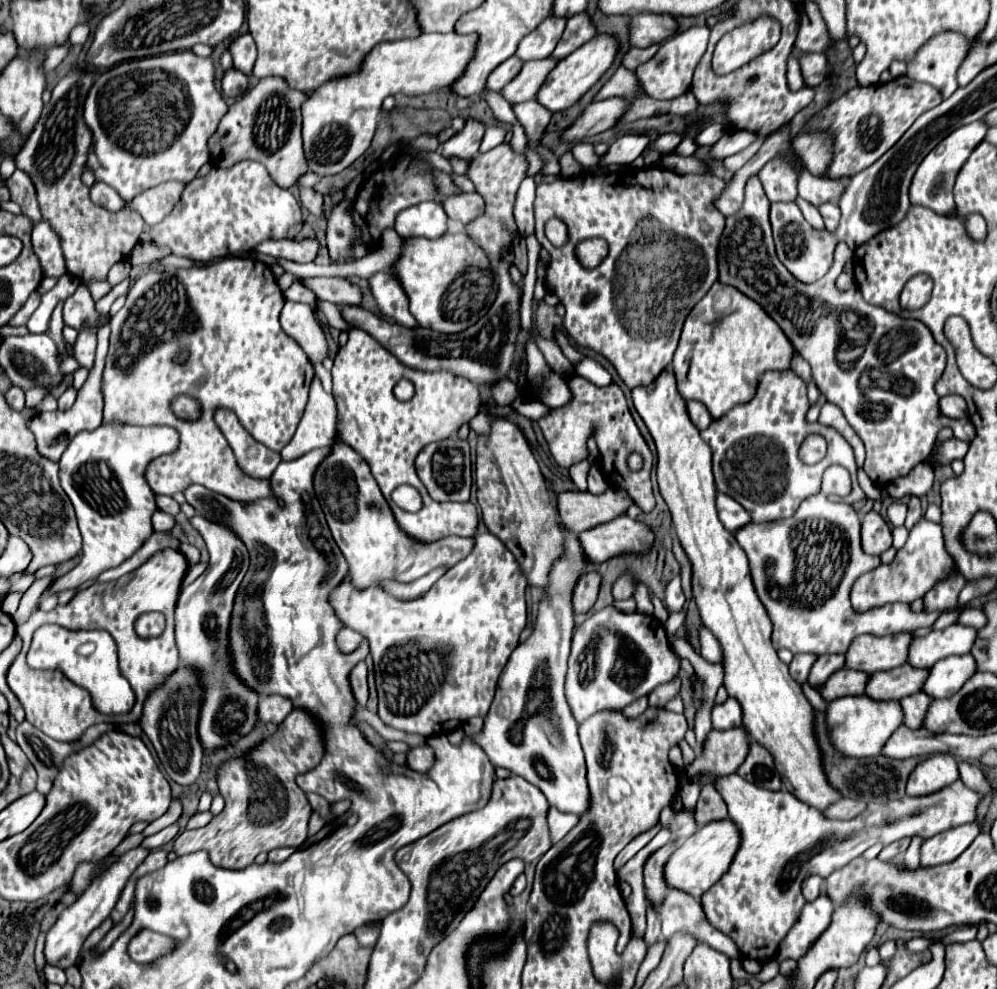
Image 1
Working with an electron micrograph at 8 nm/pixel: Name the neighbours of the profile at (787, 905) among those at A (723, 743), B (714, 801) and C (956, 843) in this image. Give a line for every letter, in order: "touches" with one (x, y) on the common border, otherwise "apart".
A: touches (724, 775)
B: touches (721, 797)
C: touches (948, 829)

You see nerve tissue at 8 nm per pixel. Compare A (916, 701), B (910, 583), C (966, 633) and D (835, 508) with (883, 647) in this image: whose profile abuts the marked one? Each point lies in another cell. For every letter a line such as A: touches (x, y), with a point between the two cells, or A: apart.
A: apart
B: apart
C: touches (907, 650)
D: touches (875, 635)

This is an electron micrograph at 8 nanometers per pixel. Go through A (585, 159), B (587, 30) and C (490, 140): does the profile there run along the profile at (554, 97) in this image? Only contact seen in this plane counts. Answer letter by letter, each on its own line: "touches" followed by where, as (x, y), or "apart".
A: apart
B: touches (577, 48)
C: apart

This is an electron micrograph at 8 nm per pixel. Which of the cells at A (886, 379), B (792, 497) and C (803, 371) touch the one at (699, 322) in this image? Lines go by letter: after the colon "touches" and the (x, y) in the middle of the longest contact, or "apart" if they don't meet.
A: touches (763, 309)
B: touches (755, 392)
C: touches (791, 360)

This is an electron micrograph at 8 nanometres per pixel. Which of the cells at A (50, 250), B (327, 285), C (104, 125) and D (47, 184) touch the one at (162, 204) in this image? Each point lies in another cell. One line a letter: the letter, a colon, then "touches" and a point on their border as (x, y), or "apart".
A: apart
B: apart
C: touches (156, 185)
D: touches (138, 212)

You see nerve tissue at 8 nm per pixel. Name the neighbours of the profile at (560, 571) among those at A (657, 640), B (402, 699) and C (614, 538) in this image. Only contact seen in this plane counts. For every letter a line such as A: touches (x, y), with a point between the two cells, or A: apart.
A: touches (571, 711)
B: touches (498, 679)
C: touches (581, 549)

